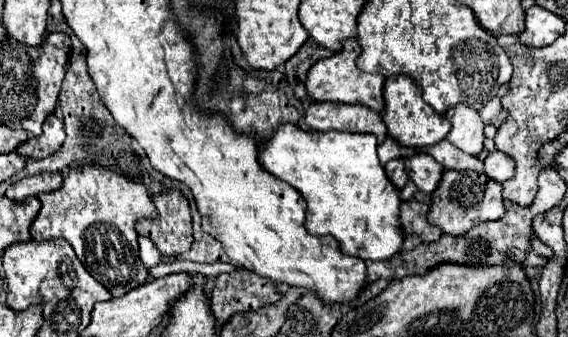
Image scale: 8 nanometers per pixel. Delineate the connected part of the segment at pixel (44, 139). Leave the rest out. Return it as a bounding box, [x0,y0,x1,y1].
[18,112,66,158]

